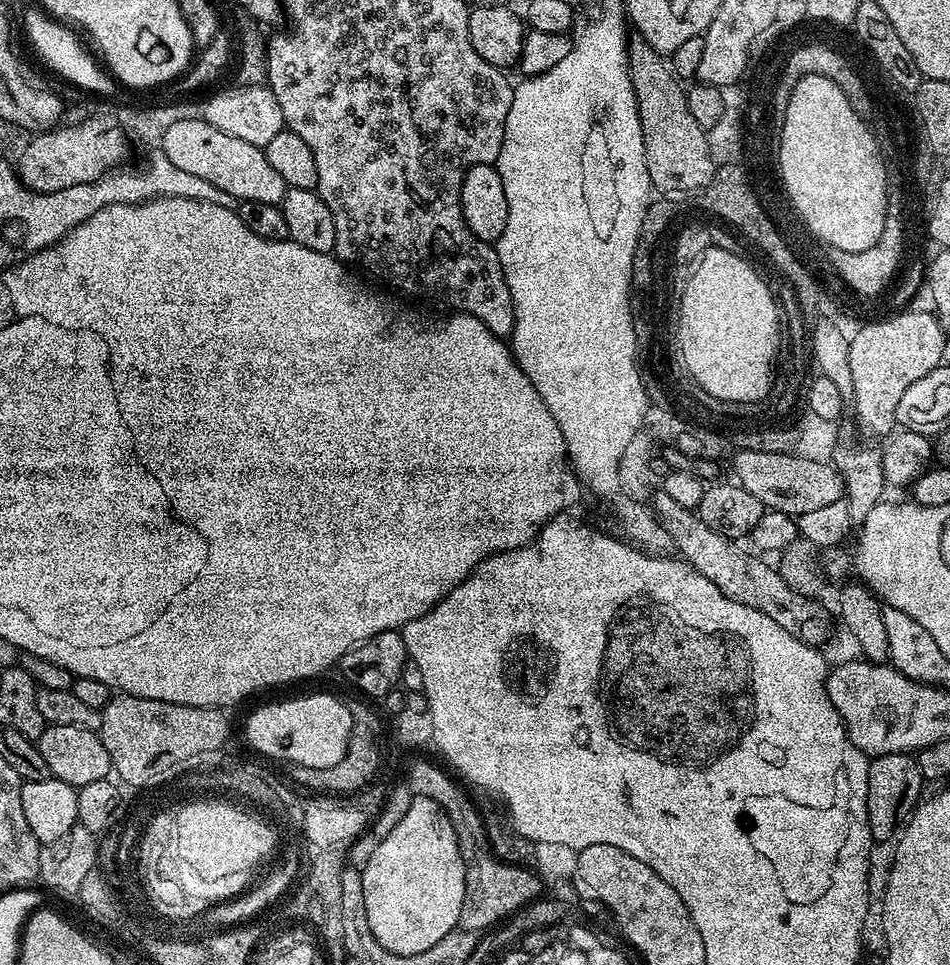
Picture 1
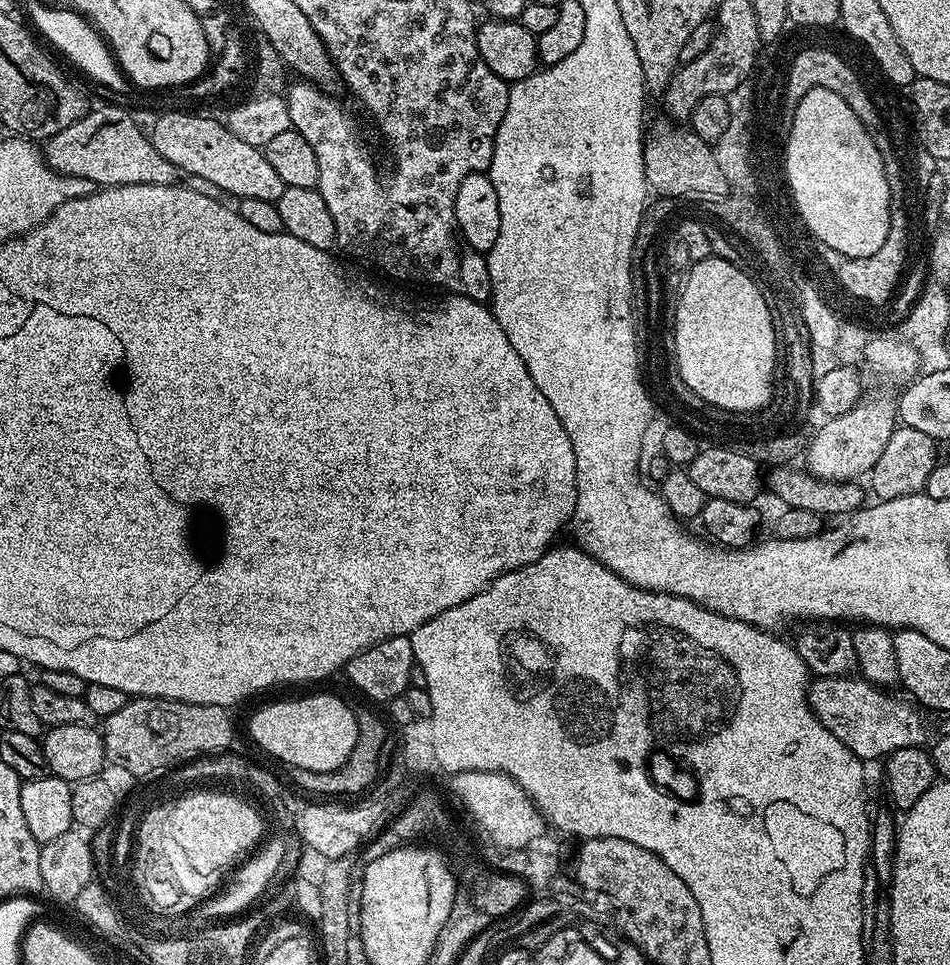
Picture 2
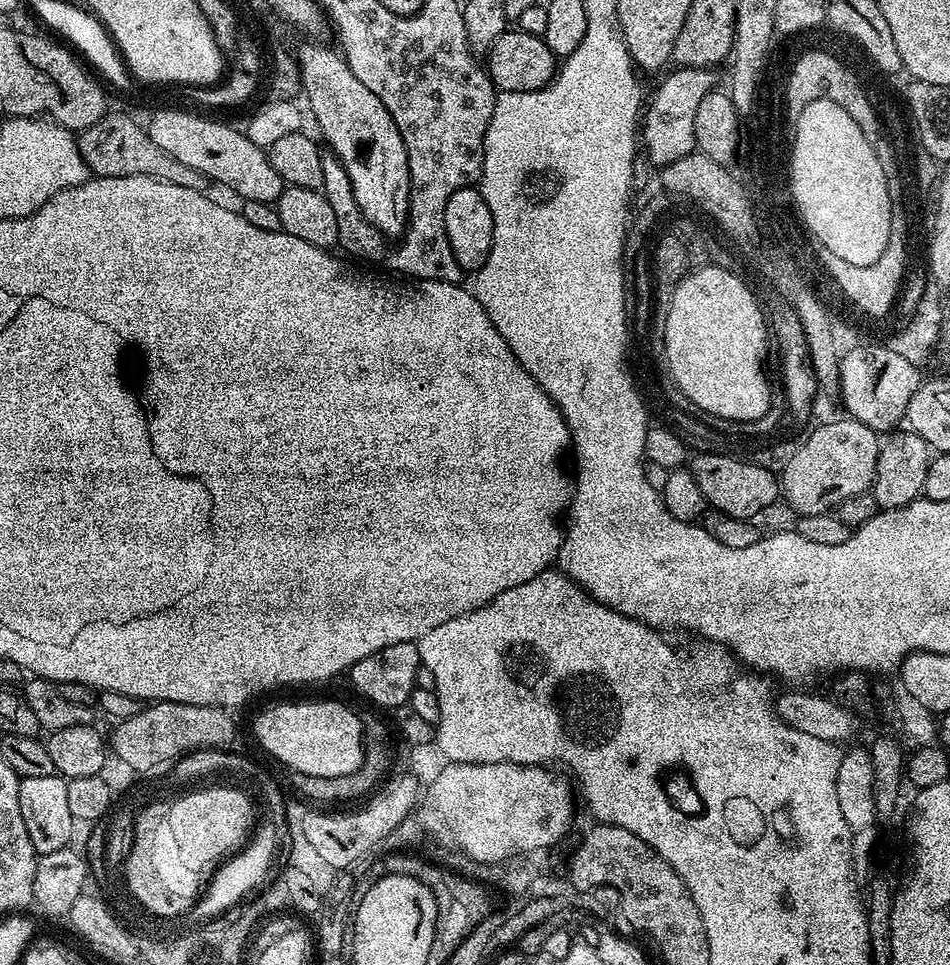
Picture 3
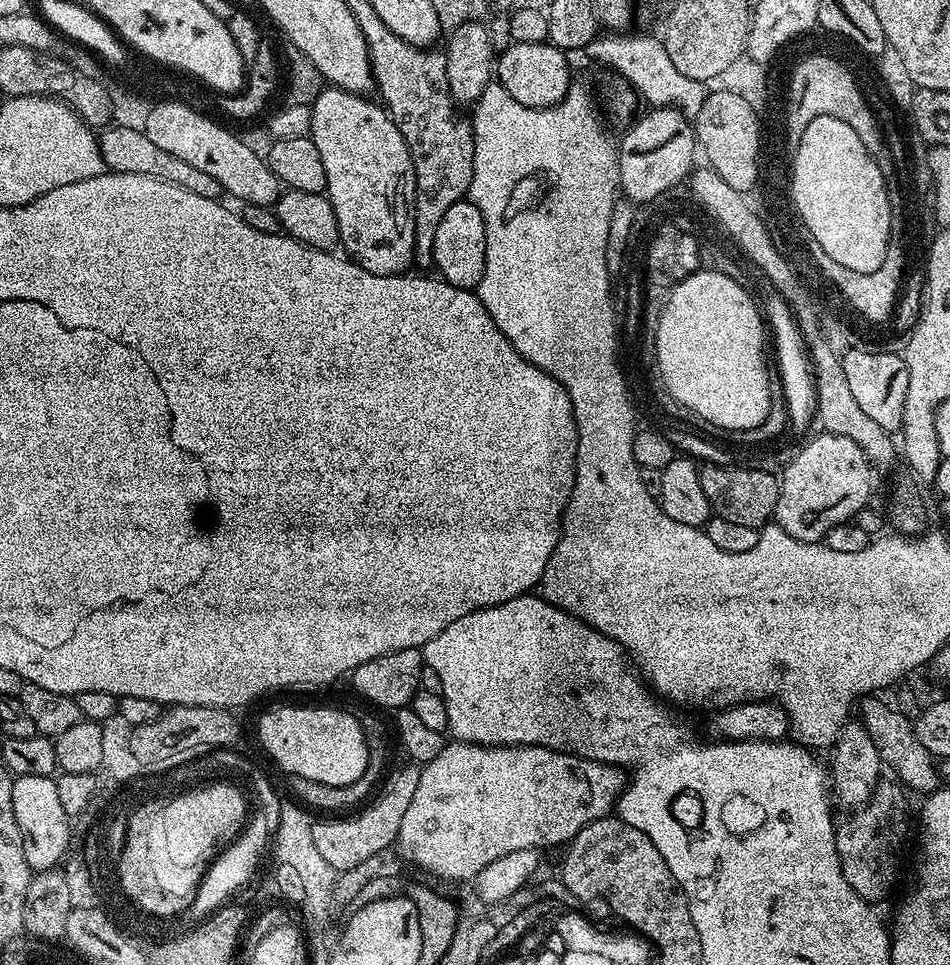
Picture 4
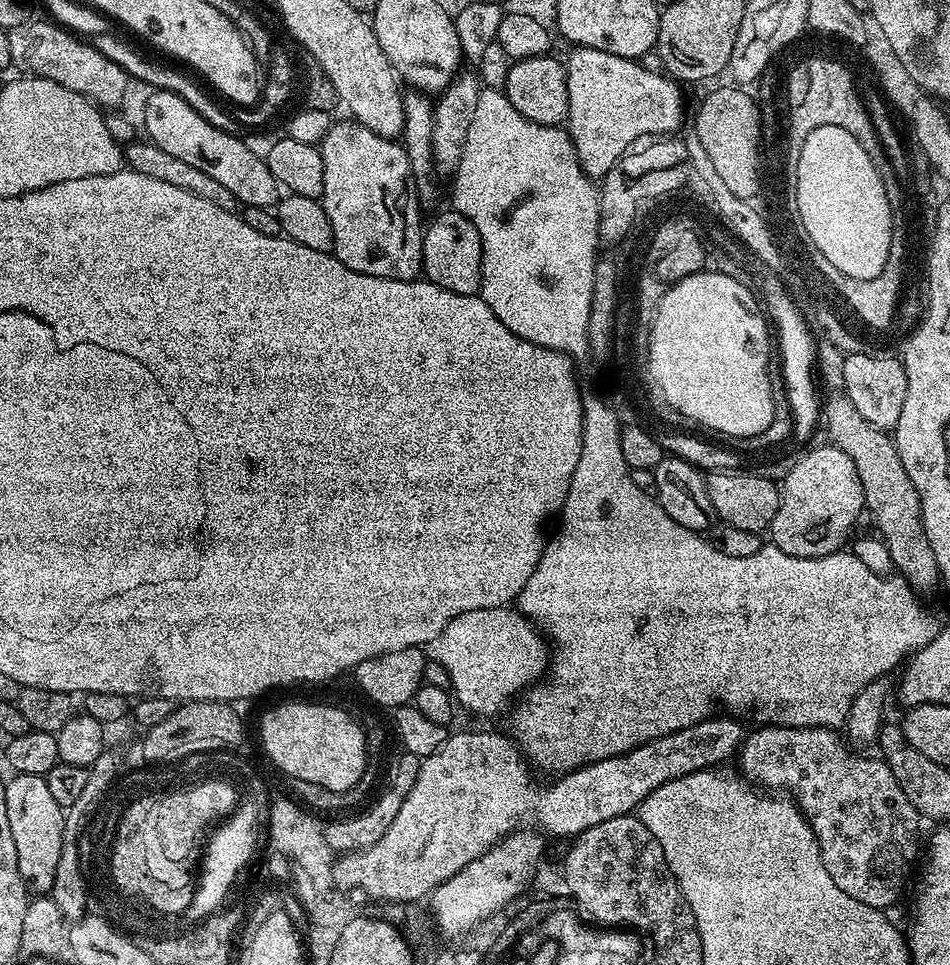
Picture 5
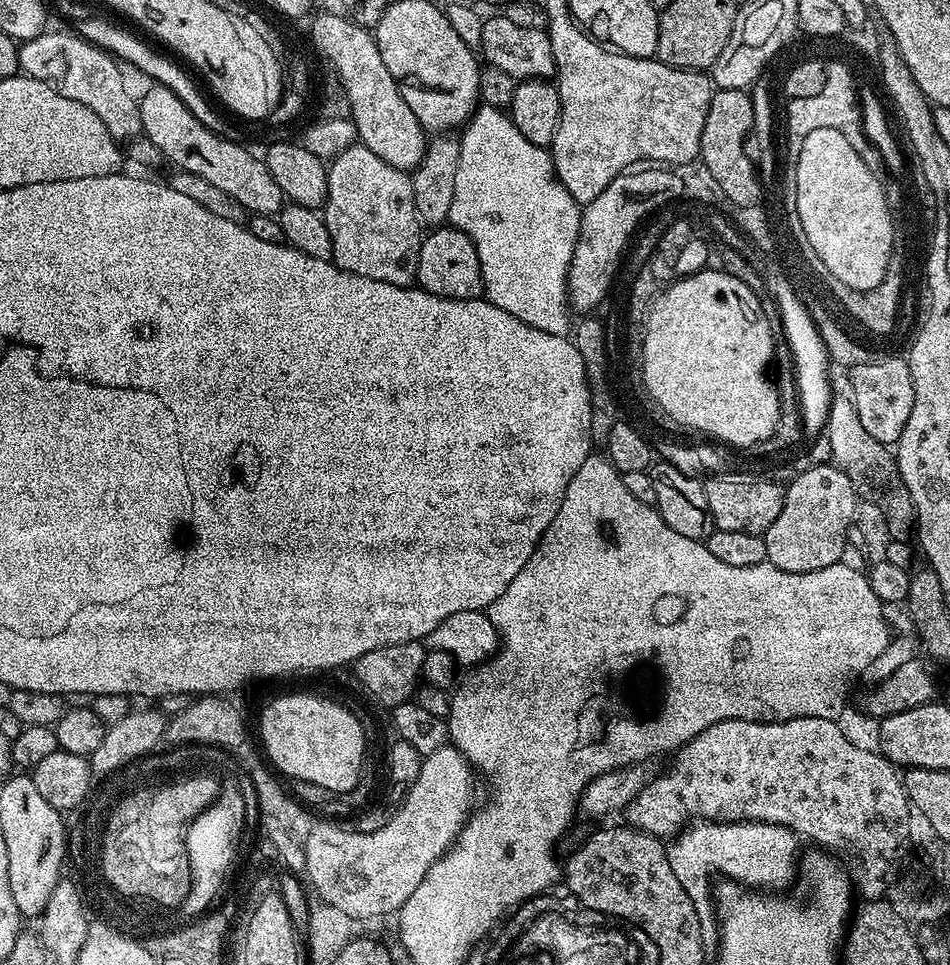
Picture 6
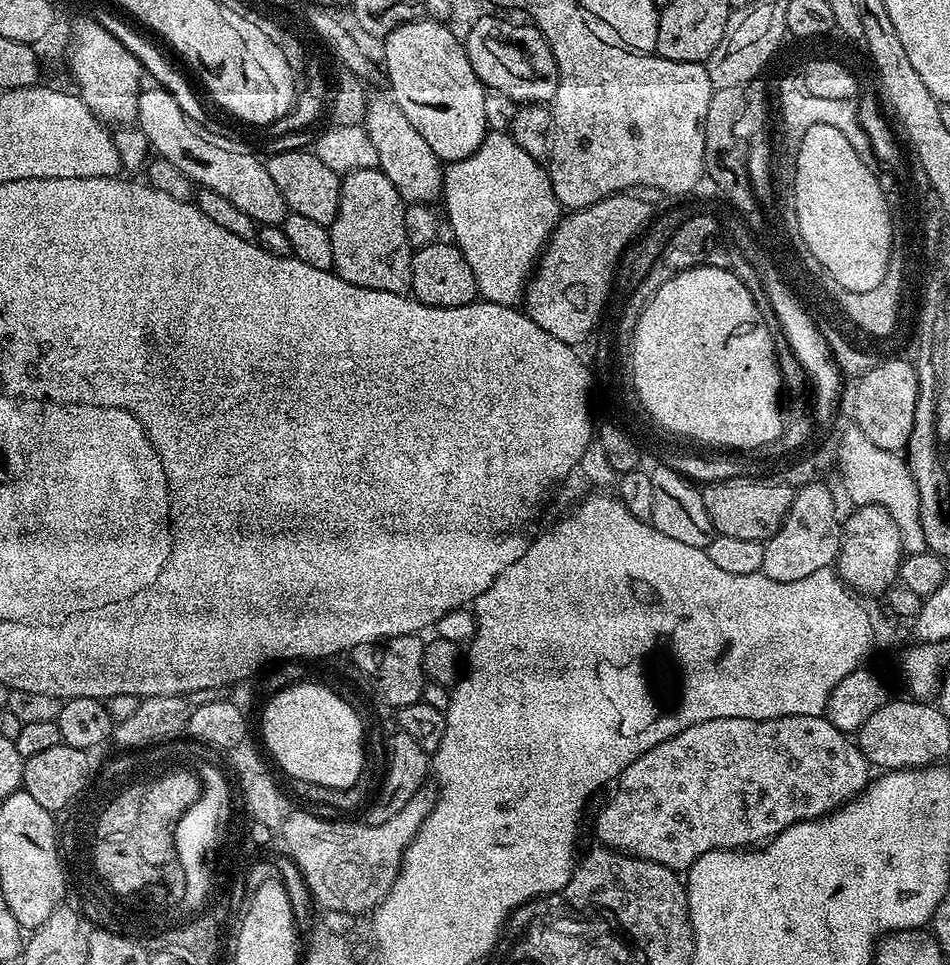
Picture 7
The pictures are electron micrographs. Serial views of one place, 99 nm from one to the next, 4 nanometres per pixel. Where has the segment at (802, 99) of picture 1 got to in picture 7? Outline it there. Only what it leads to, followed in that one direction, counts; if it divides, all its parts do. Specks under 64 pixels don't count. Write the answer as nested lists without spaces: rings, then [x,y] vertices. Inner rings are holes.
[[[810,126],[802,138],[801,148],[794,161],[796,167],[797,218],[801,219],[801,236],[812,244],[812,254],[834,276],[835,281],[850,290],[866,290],[884,273],[884,204],[878,202],[882,190],[876,172],[858,158],[848,136],[834,126]]]

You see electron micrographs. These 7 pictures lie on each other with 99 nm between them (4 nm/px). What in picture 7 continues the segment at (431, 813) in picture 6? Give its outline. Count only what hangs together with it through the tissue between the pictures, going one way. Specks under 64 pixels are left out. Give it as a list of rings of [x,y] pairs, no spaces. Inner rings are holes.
[[[428,786],[420,788],[418,794],[414,794],[414,798],[410,798],[410,802],[406,802],[406,806],[390,818],[390,822],[382,822],[382,826],[363,822],[351,824],[348,820],[323,820],[312,810],[292,810],[280,827],[280,840],[287,857],[296,856],[292,864],[295,870],[300,871],[308,892],[315,890],[320,900],[332,905],[332,908],[366,908],[379,900],[381,893],[392,883],[396,864],[402,866],[404,852],[430,814],[433,803],[433,789]]]

